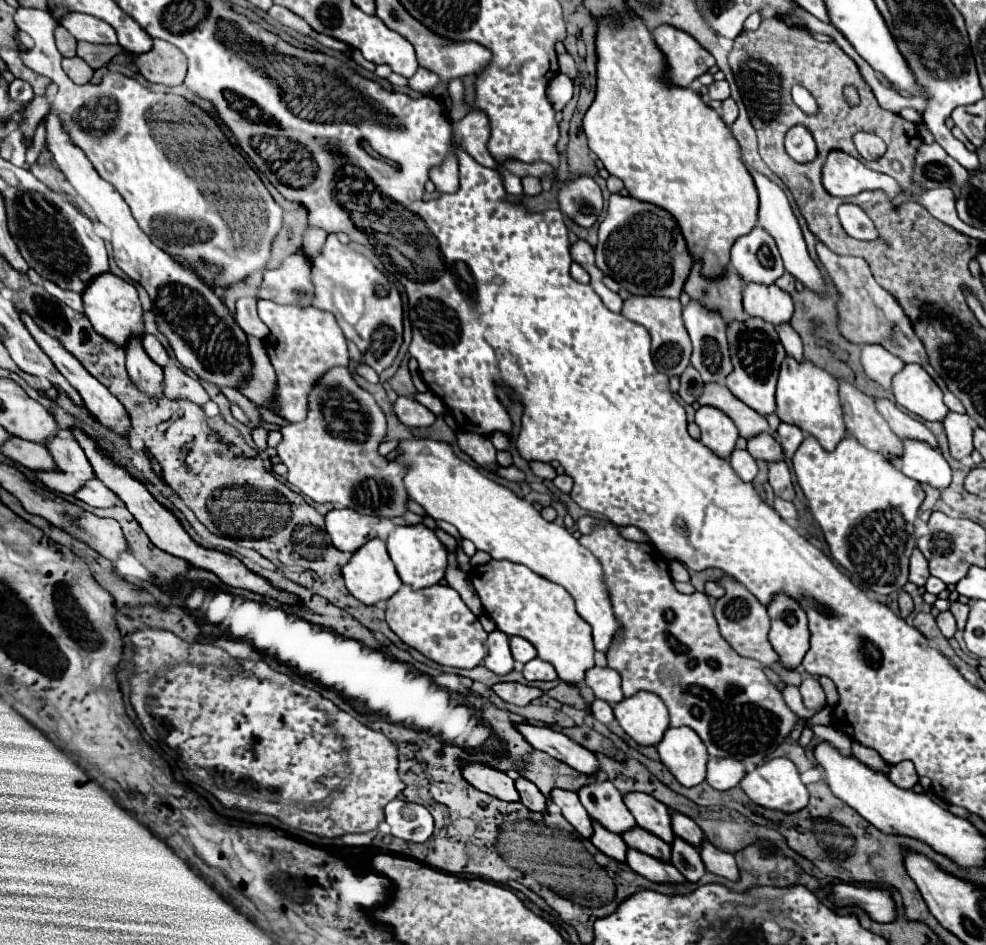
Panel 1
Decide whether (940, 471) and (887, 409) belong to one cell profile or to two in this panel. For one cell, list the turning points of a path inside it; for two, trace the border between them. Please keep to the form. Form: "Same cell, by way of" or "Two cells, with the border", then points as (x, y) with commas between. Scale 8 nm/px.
Two cells, with the border (901, 440), (905, 438), (921, 439), (922, 441), (927, 441), (928, 443), (931, 443), (932, 447), (938, 448)

